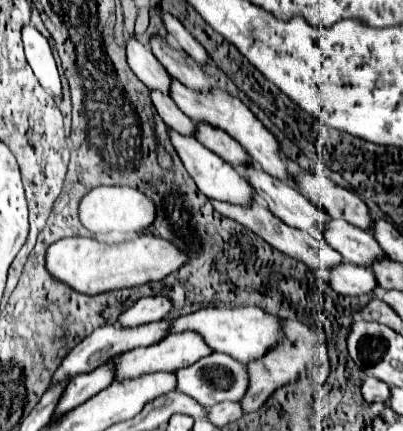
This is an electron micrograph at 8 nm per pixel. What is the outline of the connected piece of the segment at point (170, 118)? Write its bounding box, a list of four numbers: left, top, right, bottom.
[151,90,195,136]

